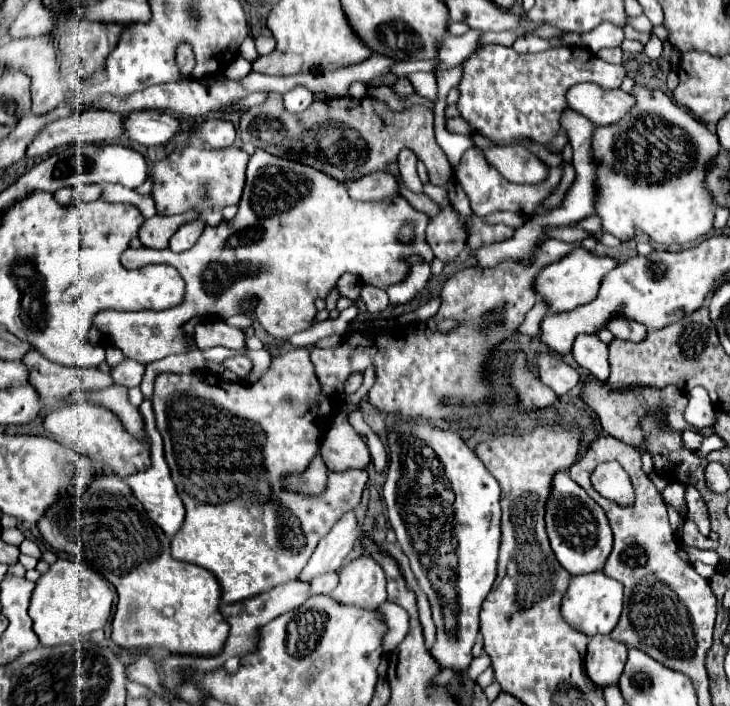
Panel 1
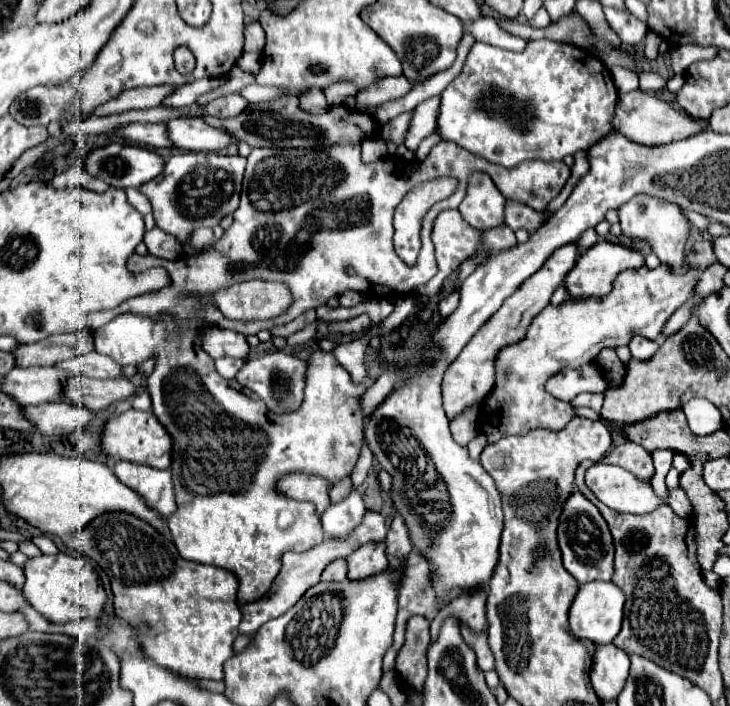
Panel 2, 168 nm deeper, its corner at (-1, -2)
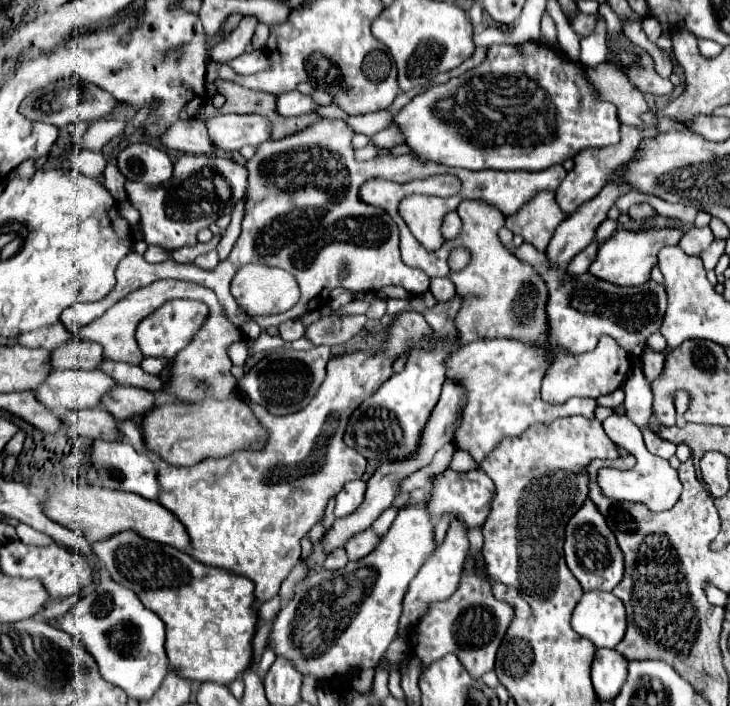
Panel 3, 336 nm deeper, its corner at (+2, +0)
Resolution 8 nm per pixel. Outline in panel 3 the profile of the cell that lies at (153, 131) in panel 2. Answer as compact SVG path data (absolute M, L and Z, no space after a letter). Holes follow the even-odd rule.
M179 119L167 127L167 131L159 137L167 149L179 149L183 153L213 153L215 147L207 137L205 123L199 119Z

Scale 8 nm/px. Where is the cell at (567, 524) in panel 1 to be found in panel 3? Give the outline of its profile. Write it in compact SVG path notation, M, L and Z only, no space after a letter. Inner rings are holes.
M585 499L583 507L569 519L565 527L565 559L567 567L581 583L583 591L613 591L613 587L623 579L623 555L615 541L615 535L605 523L605 517L599 513L591 499Z

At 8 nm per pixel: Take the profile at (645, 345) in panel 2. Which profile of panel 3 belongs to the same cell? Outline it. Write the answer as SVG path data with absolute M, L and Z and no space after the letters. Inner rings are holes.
M645 345L641 353L641 361L643 361L643 375L647 377L647 381L653 381L663 371L665 357L663 353L657 353L649 345Z

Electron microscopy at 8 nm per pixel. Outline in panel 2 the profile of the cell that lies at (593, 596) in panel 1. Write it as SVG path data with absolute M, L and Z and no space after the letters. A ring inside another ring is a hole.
M594 581L590 585L580 585L580 591L570 607L570 629L578 639L588 639L596 645L606 645L612 643L614 637L620 633L622 617L624 617L622 589L618 589L614 583Z

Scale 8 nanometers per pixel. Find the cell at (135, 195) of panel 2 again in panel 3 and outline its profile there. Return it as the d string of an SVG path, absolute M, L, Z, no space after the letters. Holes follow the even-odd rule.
M125 199L125 201L119 203L119 211L121 211L121 217L125 217L131 225L139 223L139 209L135 209L135 207L129 203L129 199Z

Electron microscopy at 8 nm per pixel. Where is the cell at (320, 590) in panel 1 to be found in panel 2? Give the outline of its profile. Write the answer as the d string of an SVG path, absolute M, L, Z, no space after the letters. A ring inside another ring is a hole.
M336 559L332 561L324 573L322 573L322 581L344 581L346 579L346 573L348 573L348 563L346 559Z

